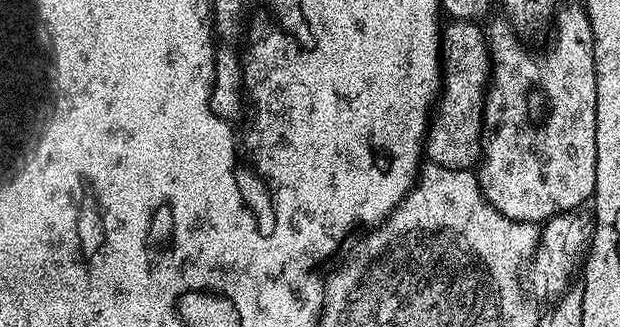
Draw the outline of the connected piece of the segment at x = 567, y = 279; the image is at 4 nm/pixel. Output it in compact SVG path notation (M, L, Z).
M581 210L561 213L544 223L537 248L527 264L527 269L529 268L527 284L530 291L533 290L534 297L539 296L549 302L554 301L560 298L572 283L574 279L572 276L576 269L577 271L580 269L593 238L595 222L590 213L583 213Z

